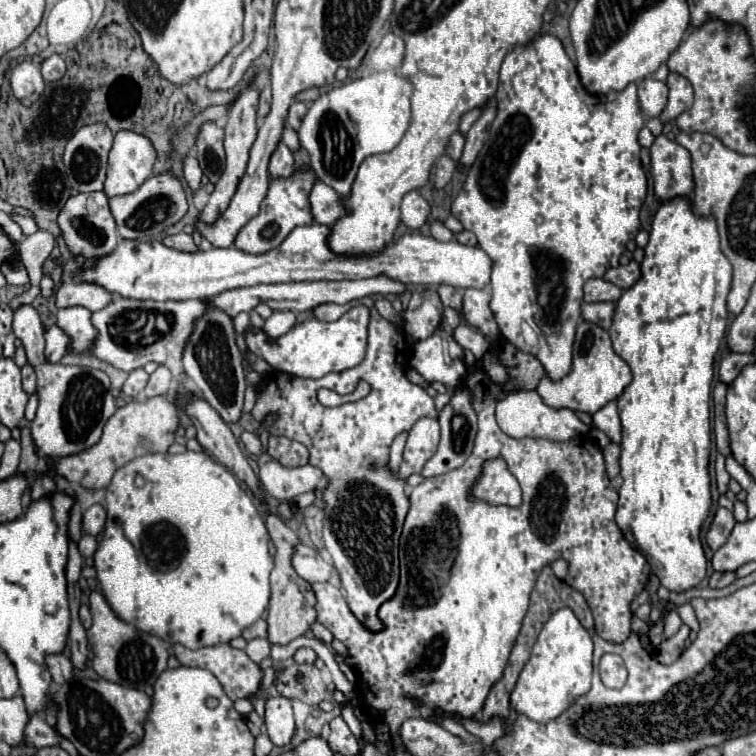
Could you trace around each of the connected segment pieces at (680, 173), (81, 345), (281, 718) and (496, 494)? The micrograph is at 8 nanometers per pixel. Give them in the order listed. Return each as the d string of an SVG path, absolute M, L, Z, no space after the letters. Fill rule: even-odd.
M665 135L655 137L650 148L650 176L659 201L673 199L677 195L689 195L693 191L691 159L689 151Z
M67 307L57 313L57 325L71 337L73 353L85 353L97 337L97 329L91 325L91 311L85 307Z
M283 695L271 697L265 703L265 727L269 739L283 747L291 743L291 737L295 733L295 721L293 721L293 709L291 701Z
M491 459L483 467L483 475L473 487L473 497L485 499L495 505L519 505L521 489L517 479L509 473L503 459Z

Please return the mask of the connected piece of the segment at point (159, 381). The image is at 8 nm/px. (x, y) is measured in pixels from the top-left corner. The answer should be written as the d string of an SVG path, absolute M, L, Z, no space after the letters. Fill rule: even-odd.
M159 365L157 371L149 377L149 383L147 383L147 387L145 387L145 395L147 395L147 397L167 395L169 383L171 383L171 371L169 371L167 367Z

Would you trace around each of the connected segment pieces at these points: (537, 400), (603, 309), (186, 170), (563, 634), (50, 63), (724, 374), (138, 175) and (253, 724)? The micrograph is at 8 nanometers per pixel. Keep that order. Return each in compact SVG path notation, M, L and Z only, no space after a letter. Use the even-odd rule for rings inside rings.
M515 391L513 395L507 395L497 403L497 423L501 431L505 431L509 437L545 437L555 441L567 441L579 435L585 435L585 423L579 421L579 417L571 409L551 409L547 407L541 397L535 391Z
M583 303L581 305L581 317L589 323L597 323L603 329L611 327L615 305L613 303Z
M185 157L183 159L183 177L185 177L185 181L187 181L193 193L197 193L201 189L203 170L199 167L199 163L197 163L195 157Z
M569 607L555 611L543 625L539 639L533 645L531 657L517 679L517 685L511 693L511 707L537 723L555 719L557 715L561 715L561 711L565 711L565 707L569 707L569 703L573 703L573 699L589 691L593 671L591 663L593 639L589 631L581 625L577 615Z
M51 55L43 61L43 79L47 83L59 81L63 75L65 75L65 61L61 59L61 55Z
M729 353L729 355L721 361L721 365L719 365L719 381L729 385L729 383L737 377L737 373L739 373L745 365L749 365L749 363L753 363L753 361L755 361L753 355Z
M119 131L109 151L109 167L105 193L107 197L137 191L137 187L151 175L155 163L155 149L143 135L133 131Z
M252 711L246 716L246 721L252 735L257 737L263 726L263 718L261 718L255 711Z

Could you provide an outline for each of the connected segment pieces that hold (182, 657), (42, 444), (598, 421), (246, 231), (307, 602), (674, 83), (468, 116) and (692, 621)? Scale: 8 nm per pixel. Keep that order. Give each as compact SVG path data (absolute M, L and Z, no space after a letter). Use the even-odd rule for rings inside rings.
M179 643L173 645L173 651L175 651L175 657L179 659L181 665L187 665L187 667L201 667L201 669L207 669L211 671L219 683L223 685L227 697L231 701L237 701L237 699L243 699L243 697L251 697L251 695L257 695L259 693L259 683L261 683L261 677L263 677L263 671L259 669L257 663L253 663L245 651L241 649L233 649L231 645L227 643L221 643L221 645L213 645L213 647L201 647L201 649L187 649Z
M23 305L13 315L13 333L23 341L27 361L37 373L39 407L31 423L31 435L39 451L49 457L69 457L91 449L99 443L101 433L109 417L117 411L111 395L109 377L103 371L73 367L61 363L49 363L45 357L45 337L39 313L31 305Z
M611 401L593 415L593 427L601 429L613 443L621 441L621 421L617 413L617 403Z
M299 147L297 151L293 151L295 157L295 171L289 177L275 177L271 179L267 197L261 203L261 211L257 217L253 217L237 235L235 239L235 247L247 253L267 253L275 247L279 247L285 237L301 225L311 225L313 223L313 215L311 215L311 205L309 205L309 193L313 189L313 185L317 183L315 171L311 169L311 161L309 161L309 153Z
M273 513L267 515L267 531L271 541L277 547L275 553L275 567L271 571L271 603L267 609L267 625L269 625L269 635L267 641L271 645L287 645L289 641L297 639L299 635L307 633L311 623L317 619L315 613L315 595L311 591L311 585L307 581L303 581L291 567L291 553L293 553L293 543L297 543L297 535L291 527L285 525L285 521Z
M669 73L665 83L669 87L669 101L663 113L659 115L659 119L671 121L671 119L677 119L683 111L687 111L693 105L693 89L685 77L673 75L673 73Z
M473 109L473 111L469 111L469 113L465 113L465 115L461 117L461 123L459 123L459 133L461 133L461 135L467 135L467 131L471 129L471 125L477 121L479 113L481 113L481 109Z
M685 603L685 605L677 607L677 613L679 613L679 617L683 619L683 623L685 623L689 629L693 629L693 631L699 629L699 623L697 623L697 617L695 617L695 609L691 607L691 603Z

